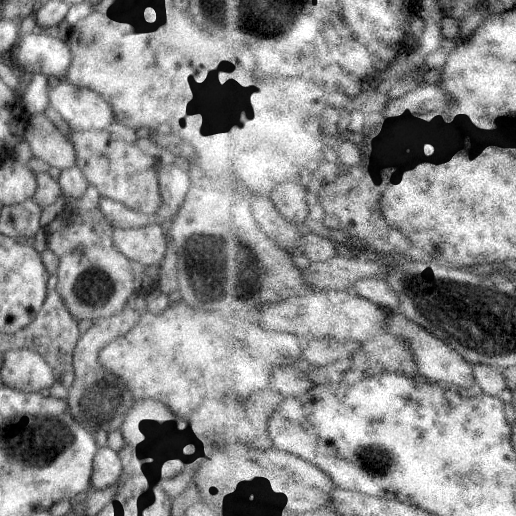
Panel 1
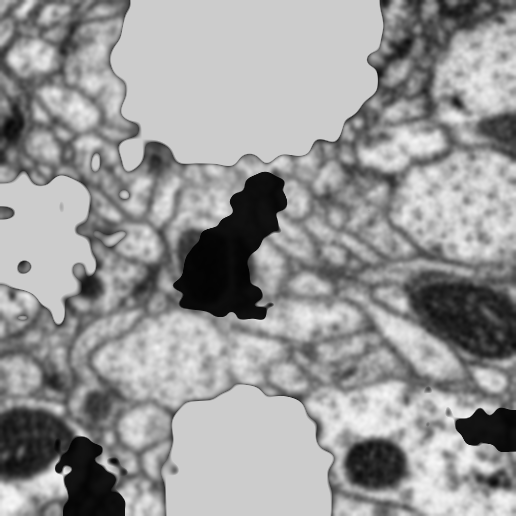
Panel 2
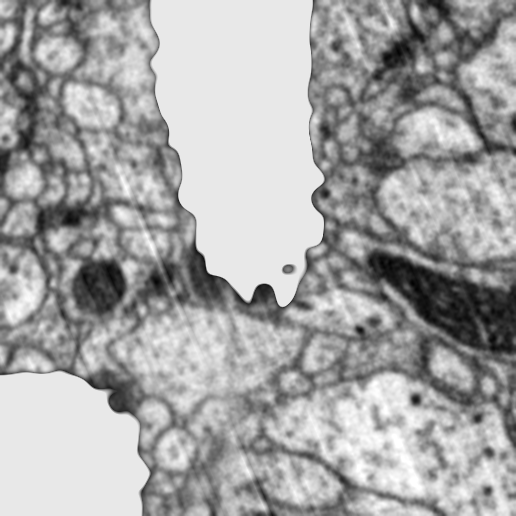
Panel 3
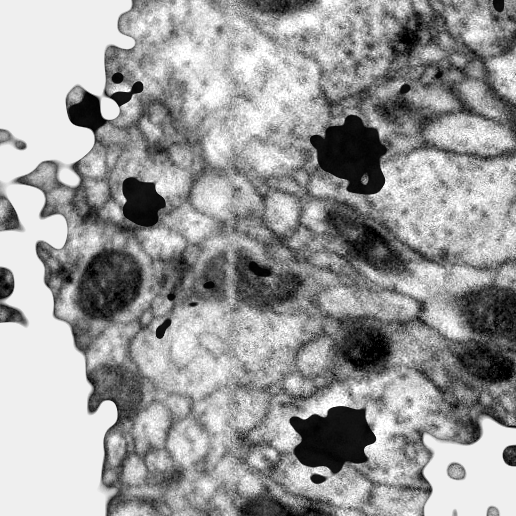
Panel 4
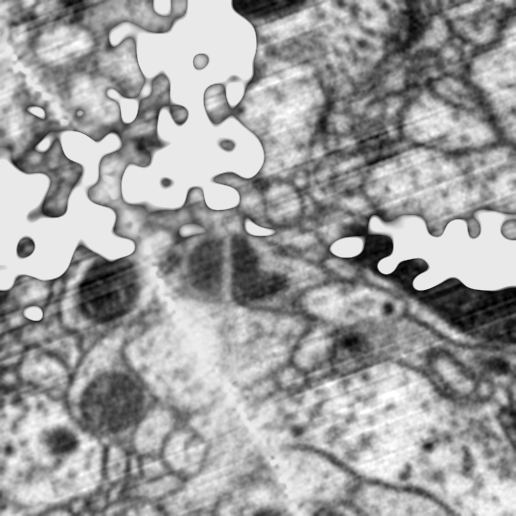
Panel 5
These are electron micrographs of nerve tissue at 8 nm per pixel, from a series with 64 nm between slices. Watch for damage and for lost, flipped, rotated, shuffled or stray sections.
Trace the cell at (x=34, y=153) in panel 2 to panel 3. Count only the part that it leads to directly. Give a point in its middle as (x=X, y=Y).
(x=45, y=130)

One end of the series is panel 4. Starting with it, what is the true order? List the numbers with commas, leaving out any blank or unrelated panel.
4, 5, 3, 1, 2

